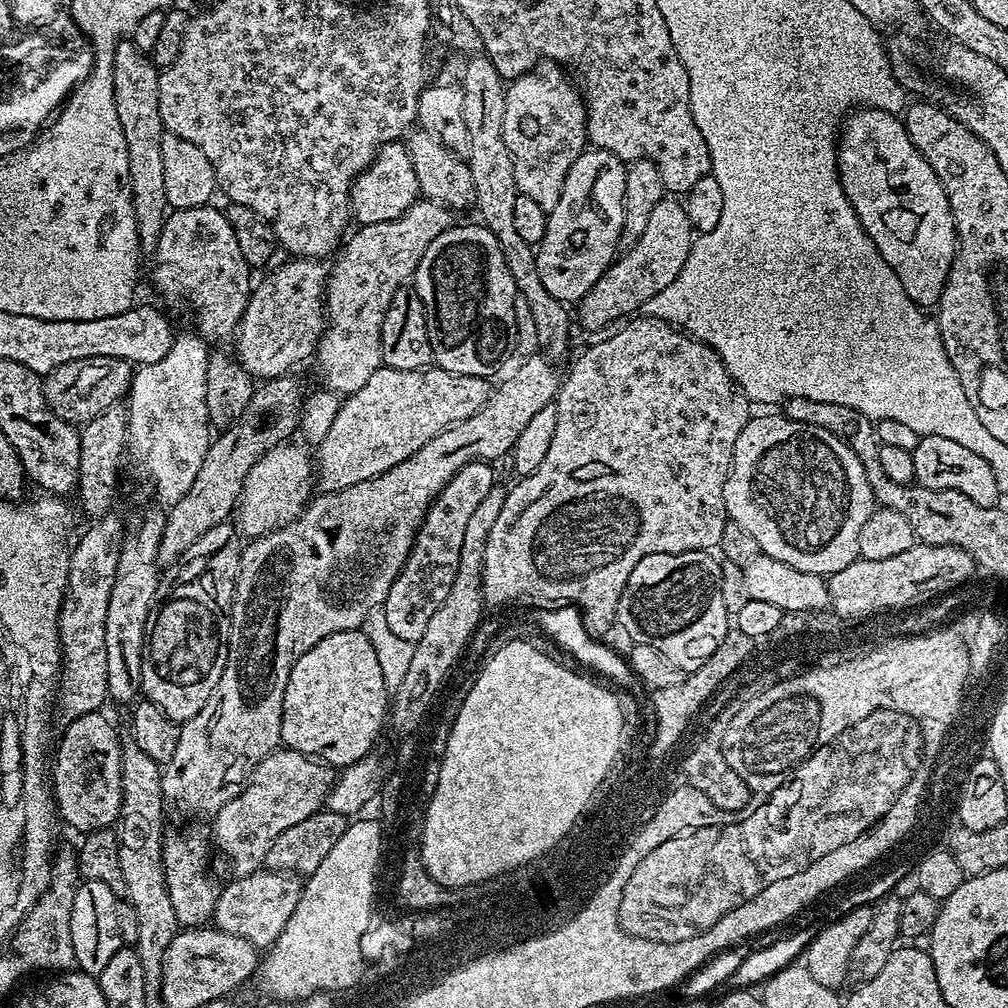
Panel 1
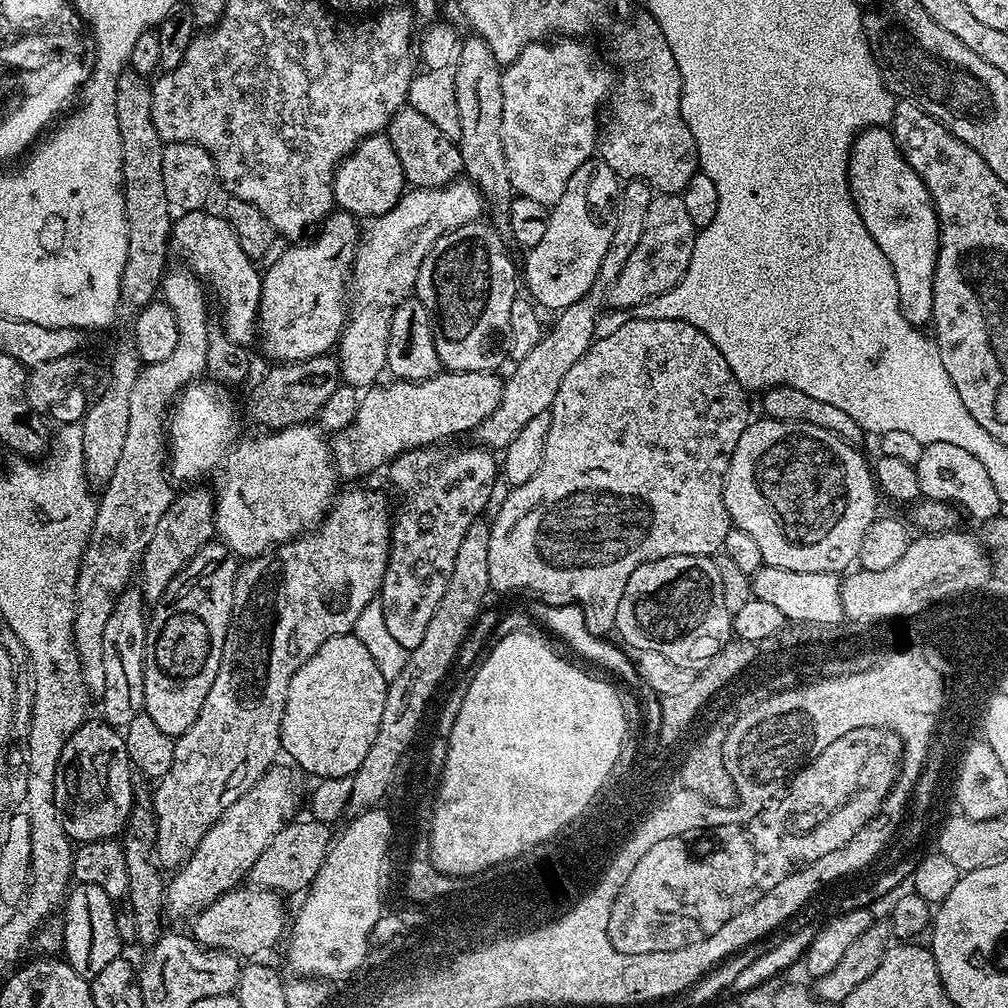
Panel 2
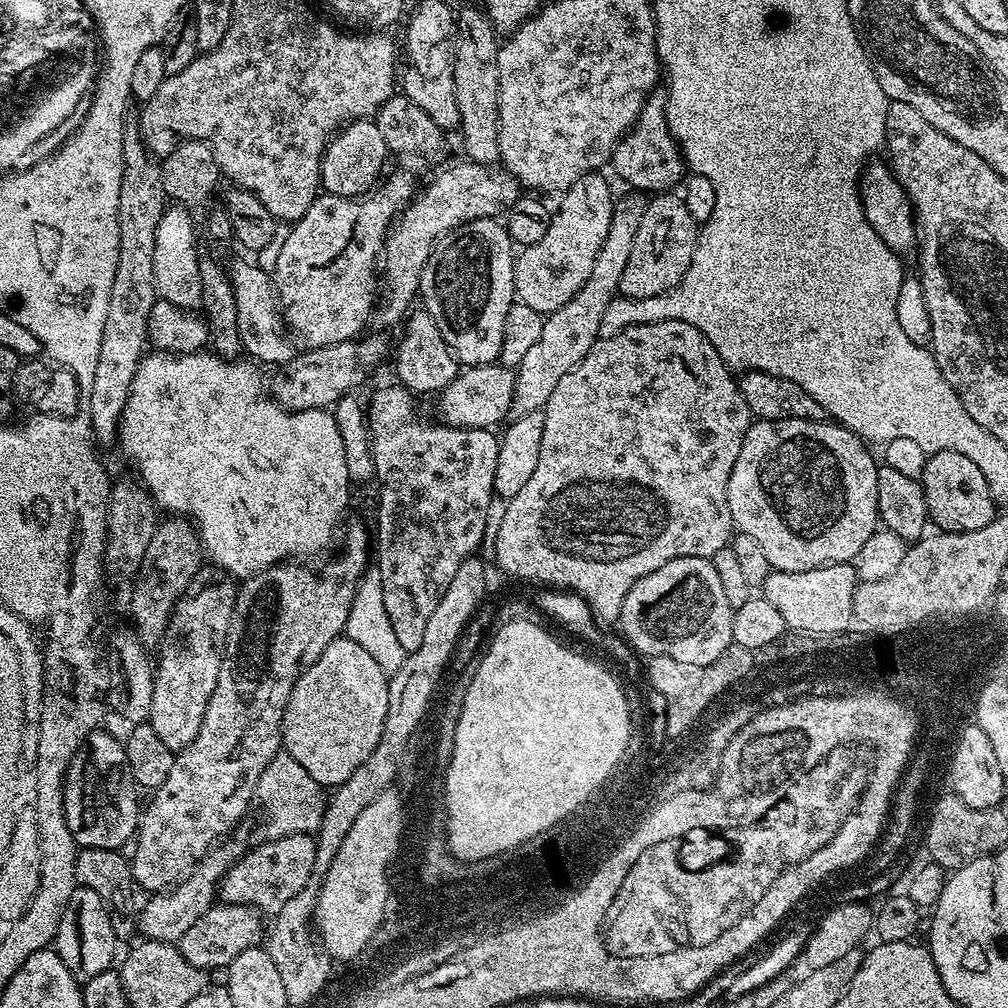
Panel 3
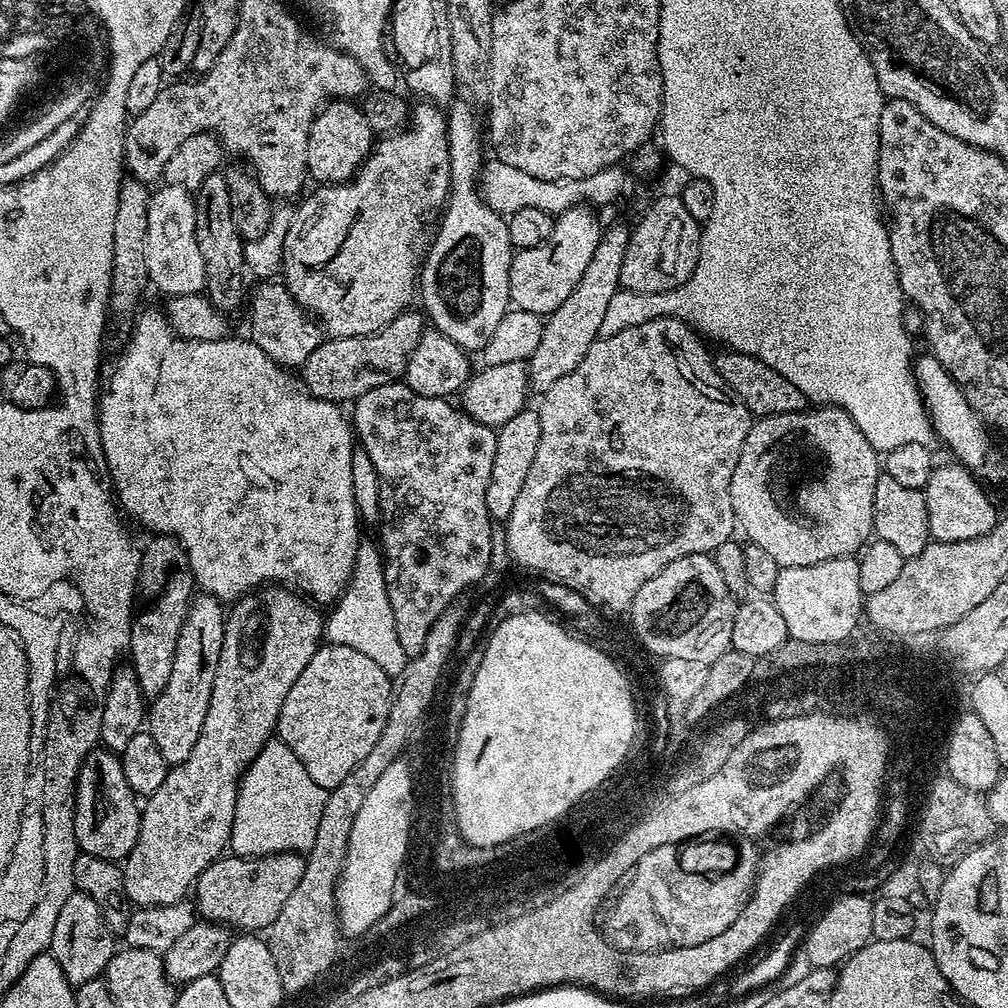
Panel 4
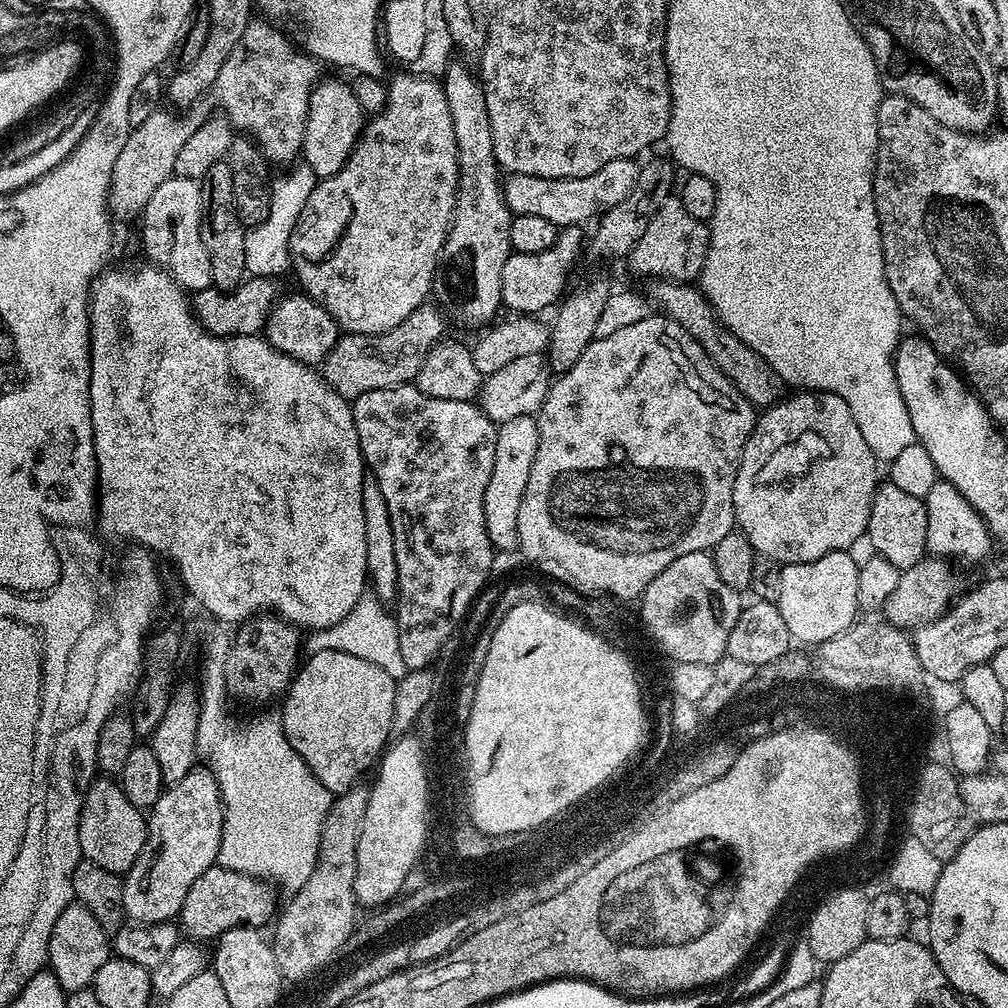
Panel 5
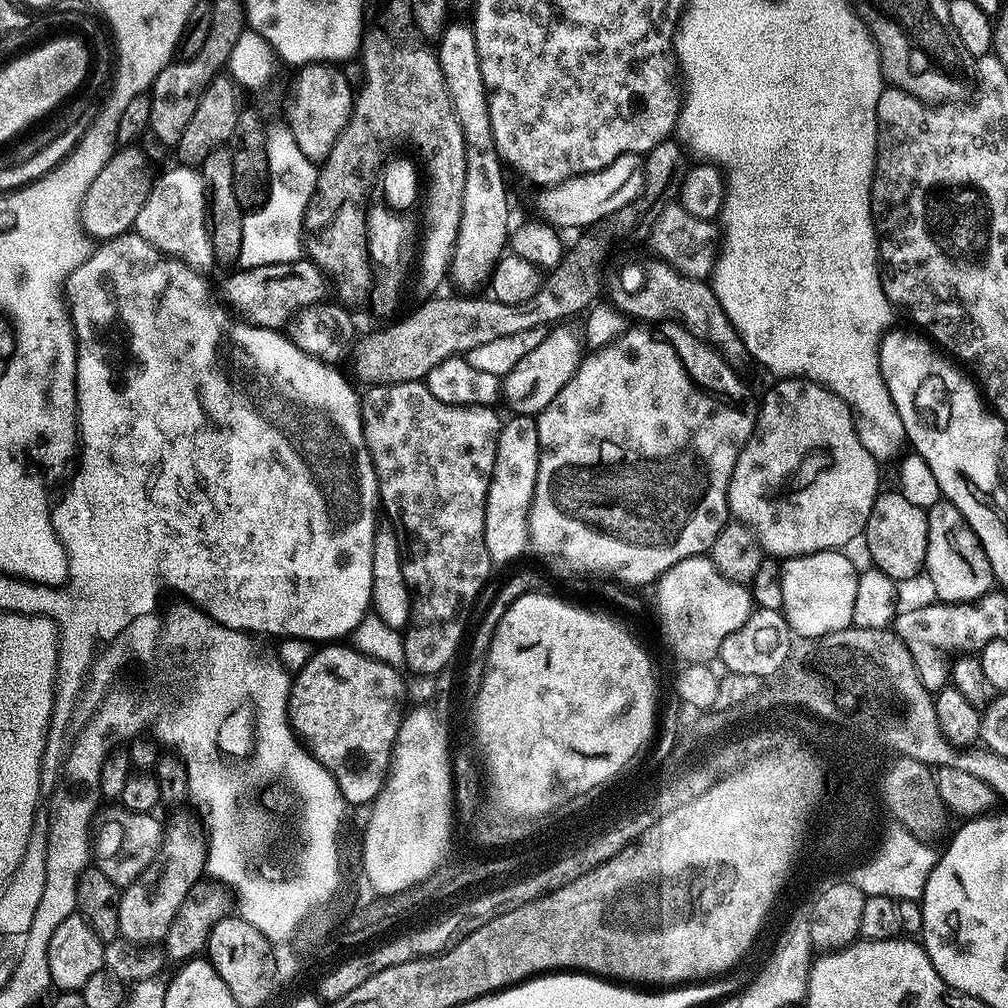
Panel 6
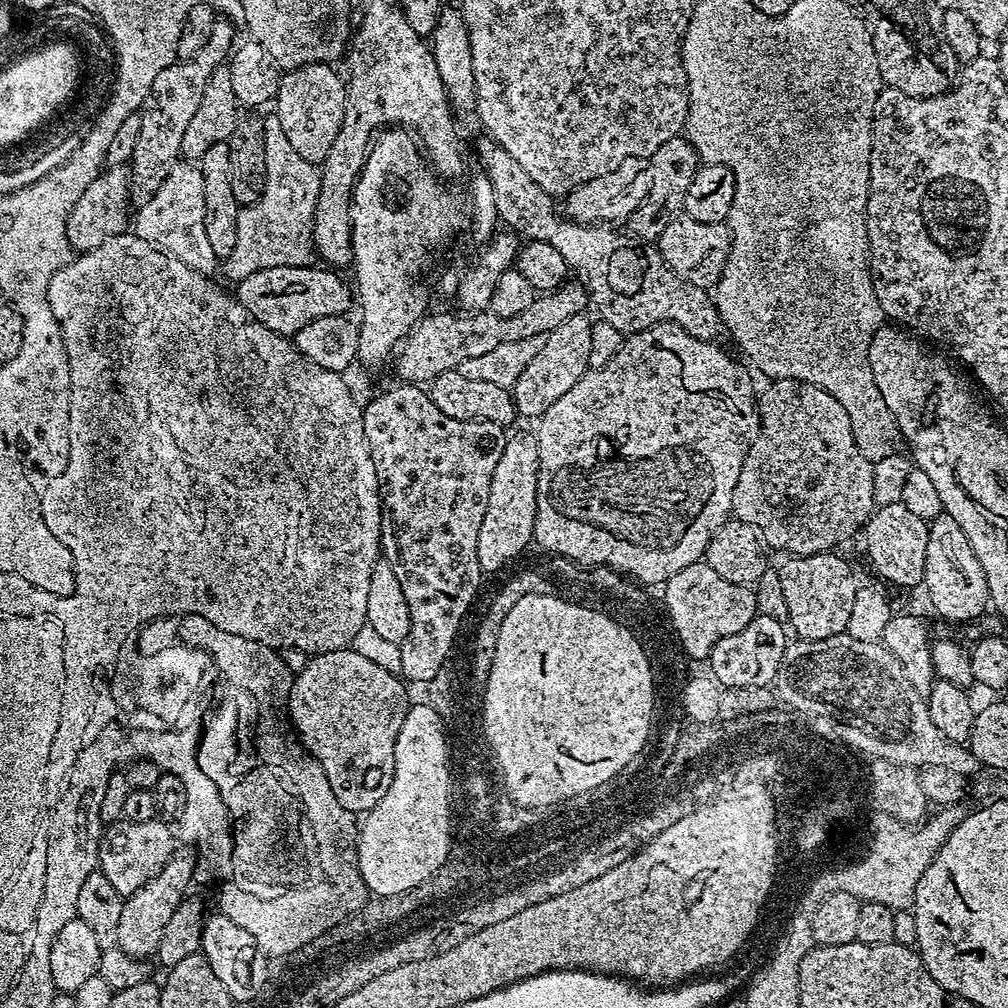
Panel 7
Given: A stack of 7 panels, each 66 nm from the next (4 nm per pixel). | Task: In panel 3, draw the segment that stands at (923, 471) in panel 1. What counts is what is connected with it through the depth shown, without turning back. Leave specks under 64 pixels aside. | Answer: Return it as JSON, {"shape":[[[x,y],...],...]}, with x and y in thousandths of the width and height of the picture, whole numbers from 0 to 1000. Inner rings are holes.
{"shape":[[[946,446],[924,449],[917,463],[915,479],[924,519],[929,520],[934,528],[974,526],[974,522],[990,511],[978,473],[966,458],[962,458],[962,454],[958,454],[958,450],[950,450]]]}

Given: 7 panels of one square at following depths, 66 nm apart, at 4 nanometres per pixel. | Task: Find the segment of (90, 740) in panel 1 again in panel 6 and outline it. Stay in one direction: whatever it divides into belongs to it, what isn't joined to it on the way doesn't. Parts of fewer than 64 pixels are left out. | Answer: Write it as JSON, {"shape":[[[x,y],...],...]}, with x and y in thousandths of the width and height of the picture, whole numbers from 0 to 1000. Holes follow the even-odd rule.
{"shape":[[[122,800],[114,801],[103,811],[98,811],[89,833],[89,849],[93,854],[93,860],[105,867],[105,871],[109,871],[109,875],[113,875],[116,881],[122,883],[154,854],[161,831],[161,817],[160,814],[147,813],[151,812],[144,807],[129,806]]]}

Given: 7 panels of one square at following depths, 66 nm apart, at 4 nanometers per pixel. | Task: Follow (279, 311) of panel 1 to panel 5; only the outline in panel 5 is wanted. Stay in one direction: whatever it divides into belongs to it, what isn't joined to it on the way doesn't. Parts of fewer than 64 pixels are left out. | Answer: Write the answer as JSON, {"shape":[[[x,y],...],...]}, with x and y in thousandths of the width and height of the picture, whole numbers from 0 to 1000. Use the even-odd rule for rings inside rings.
{"shape":[[[398,70],[398,75],[385,79],[384,99],[379,110],[364,120],[357,136],[353,150],[335,169],[335,173],[320,176],[313,187],[304,197],[300,205],[298,218],[291,226],[286,246],[289,250],[289,265],[294,266],[294,274],[298,277],[301,289],[310,298],[314,298],[333,317],[342,330],[351,333],[377,333],[380,329],[391,327],[415,304],[419,304],[430,293],[433,276],[433,263],[437,261],[437,249],[444,235],[444,227],[448,225],[448,216],[452,212],[452,190],[456,187],[456,166],[454,165],[454,145],[450,141],[450,117],[446,117],[446,105],[442,101],[440,84],[436,78],[427,75],[415,75],[412,71]]]}

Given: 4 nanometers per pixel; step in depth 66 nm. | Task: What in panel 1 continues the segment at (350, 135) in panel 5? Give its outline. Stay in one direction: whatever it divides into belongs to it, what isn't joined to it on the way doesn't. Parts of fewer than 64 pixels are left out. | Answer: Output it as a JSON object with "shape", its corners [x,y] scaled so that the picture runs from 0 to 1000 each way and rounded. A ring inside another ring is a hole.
{"shape":[[[397,141],[381,143],[373,150],[369,164],[349,180],[347,210],[354,223],[387,220],[407,208],[417,193],[415,176],[402,144]]]}

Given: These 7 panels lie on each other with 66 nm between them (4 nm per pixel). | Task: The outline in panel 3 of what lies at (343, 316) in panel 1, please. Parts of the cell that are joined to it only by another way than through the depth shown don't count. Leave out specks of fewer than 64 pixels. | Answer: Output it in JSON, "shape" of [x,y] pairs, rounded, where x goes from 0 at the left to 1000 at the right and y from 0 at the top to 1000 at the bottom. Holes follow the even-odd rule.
{"shape":[[[467,161],[459,162],[442,168],[422,190],[421,188],[414,189],[404,206],[398,209],[385,227],[385,235],[381,238],[379,251],[379,270],[380,273],[381,270],[385,273],[385,291],[382,294],[380,291],[379,301],[371,310],[372,320],[377,320],[381,325],[387,324],[388,321],[396,322],[402,316],[406,307],[410,305],[410,303],[408,304],[409,297],[412,299],[417,289],[417,273],[436,239],[439,238],[444,231],[449,230],[451,226],[455,226],[458,222],[464,222],[468,218],[499,215],[504,206],[510,204],[510,200],[518,194],[516,180],[511,175],[507,175],[499,166]]]}

